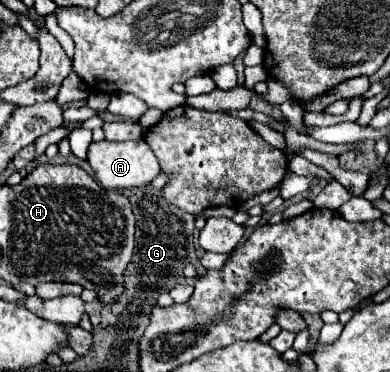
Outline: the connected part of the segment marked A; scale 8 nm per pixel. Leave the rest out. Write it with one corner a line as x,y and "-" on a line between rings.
107,140
91,142
87,150
87,162
91,164
99,184
113,190
143,188
161,172
155,152
151,152
151,148
143,140
139,142
107,142

